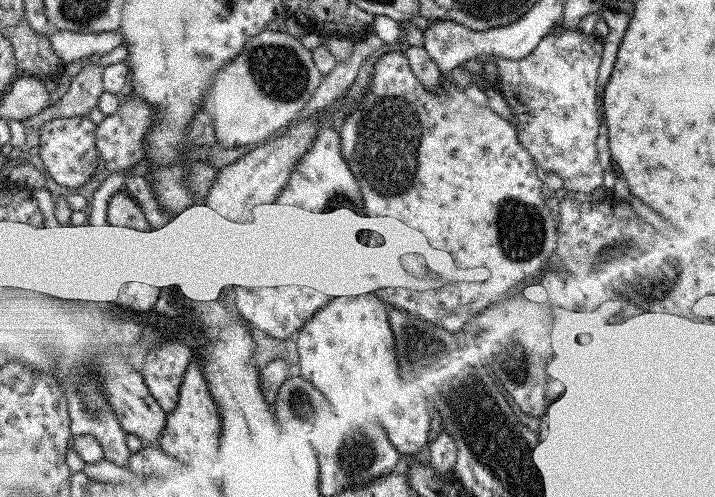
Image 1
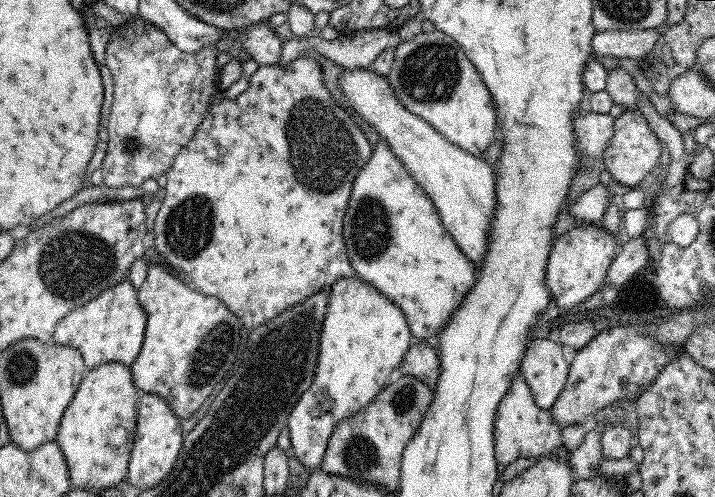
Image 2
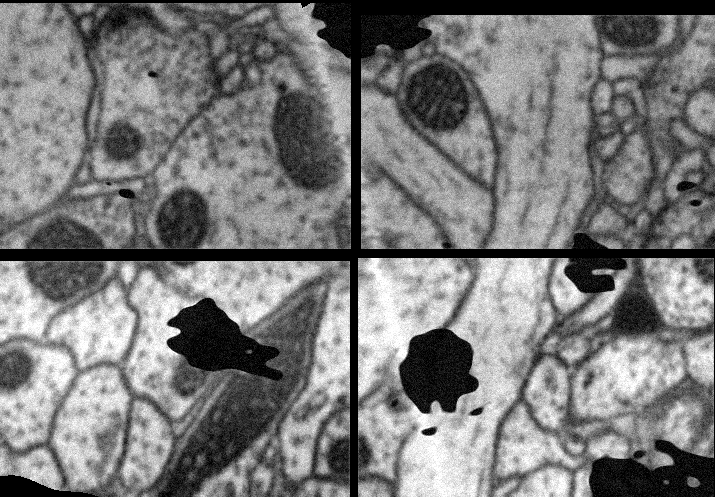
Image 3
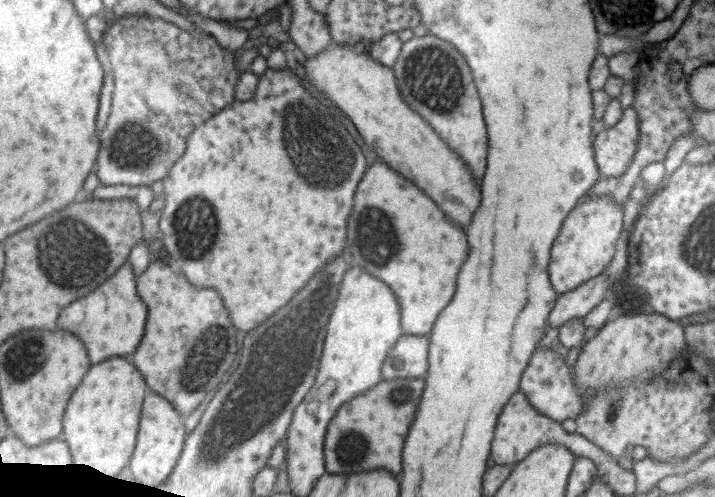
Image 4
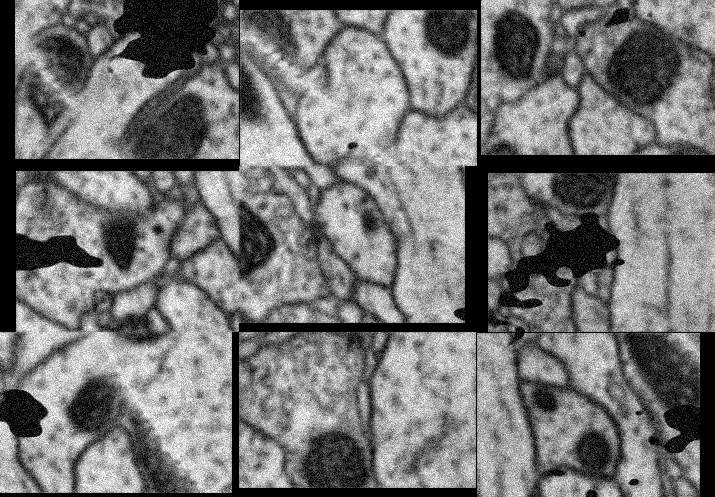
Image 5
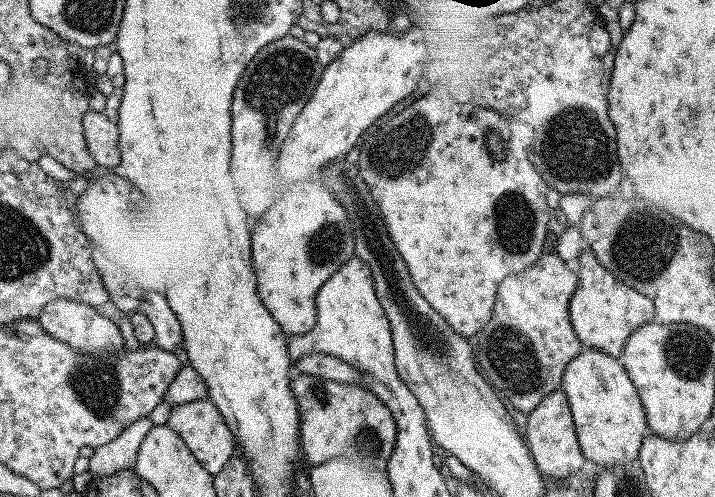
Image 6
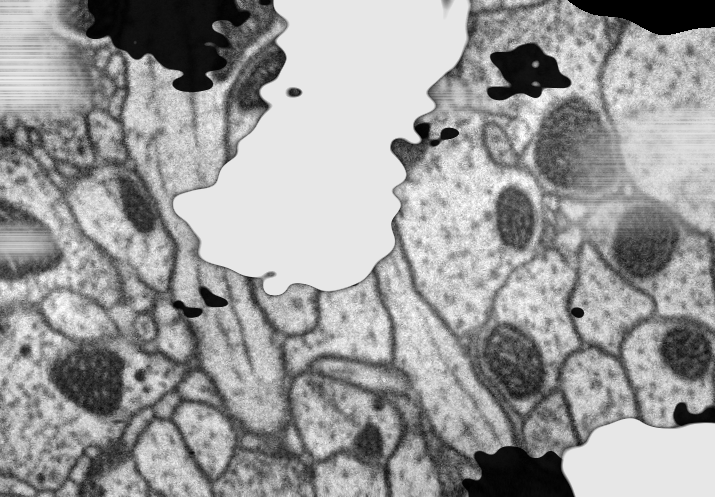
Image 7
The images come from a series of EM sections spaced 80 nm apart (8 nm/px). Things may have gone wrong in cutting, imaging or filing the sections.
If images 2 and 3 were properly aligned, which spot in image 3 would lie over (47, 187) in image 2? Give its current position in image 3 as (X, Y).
(37, 182)

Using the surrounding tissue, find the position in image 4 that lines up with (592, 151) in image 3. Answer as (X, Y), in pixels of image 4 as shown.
(587, 129)

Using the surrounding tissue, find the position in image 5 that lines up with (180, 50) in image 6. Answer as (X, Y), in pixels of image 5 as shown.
(672, 227)

